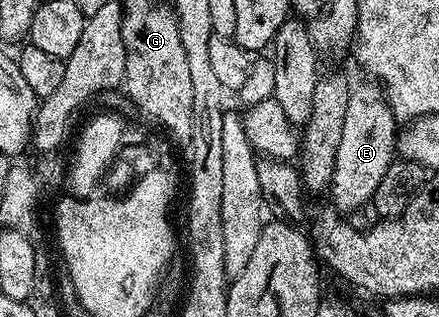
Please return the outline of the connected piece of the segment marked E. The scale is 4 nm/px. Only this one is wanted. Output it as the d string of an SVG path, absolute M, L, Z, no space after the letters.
M364 80L361 86L353 85L350 104L346 104L346 121L342 124L342 140L338 143L330 187L331 205L340 212L367 207L374 192L378 192L378 184L382 184L382 176L386 176L386 168L390 168L397 150L398 119L392 115L383 90L372 80Z

